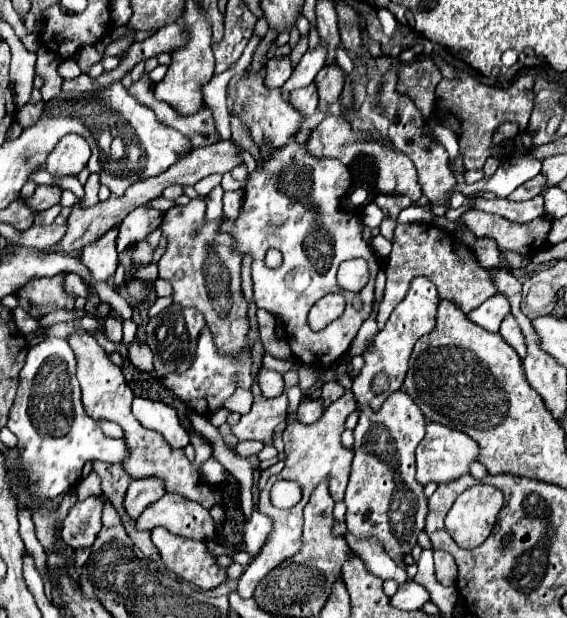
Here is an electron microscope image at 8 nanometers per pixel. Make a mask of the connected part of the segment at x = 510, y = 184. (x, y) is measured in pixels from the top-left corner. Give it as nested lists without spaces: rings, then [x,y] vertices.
[[[525,152],[521,156],[515,156],[515,158],[501,162],[501,166],[497,168],[497,172],[493,176],[481,178],[475,184],[457,184],[453,188],[453,192],[459,190],[465,196],[473,196],[479,190],[489,190],[499,198],[507,198],[509,192],[513,192],[517,186],[521,186],[523,182],[537,176],[539,170],[541,170],[539,160],[531,152]]]

